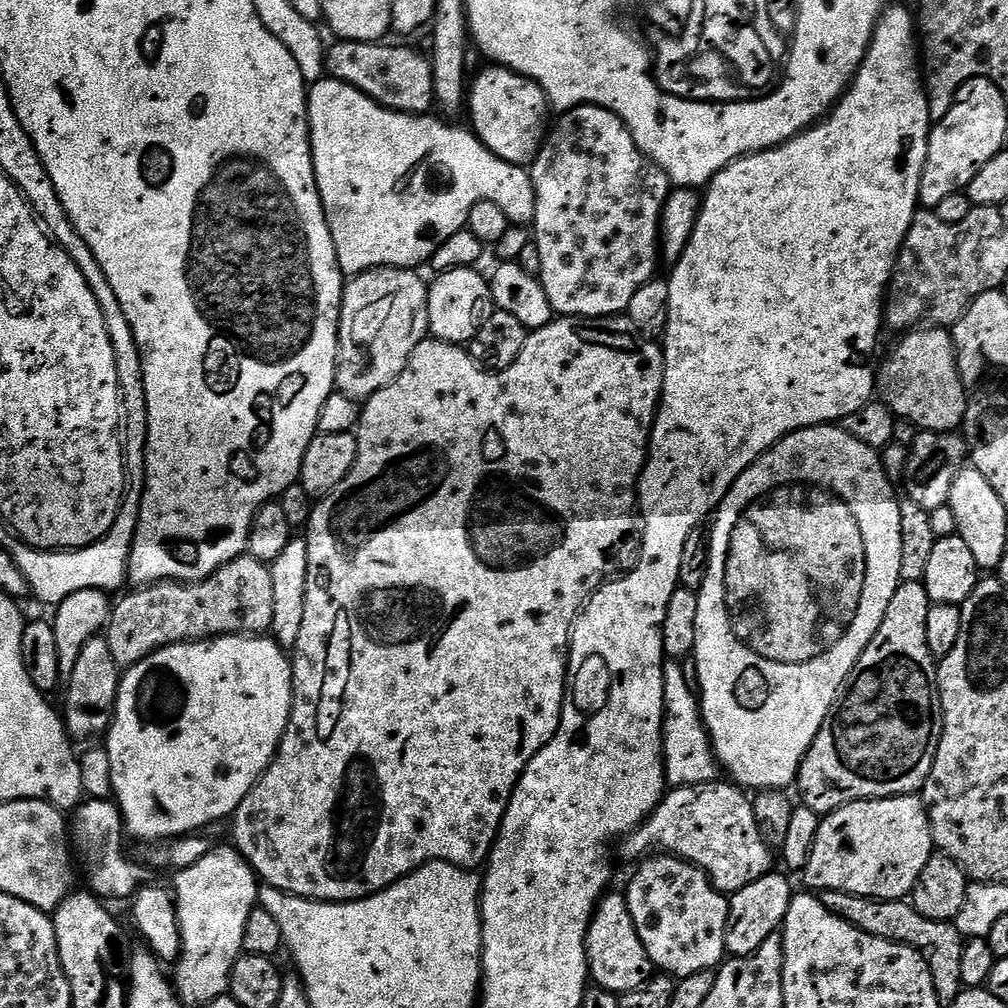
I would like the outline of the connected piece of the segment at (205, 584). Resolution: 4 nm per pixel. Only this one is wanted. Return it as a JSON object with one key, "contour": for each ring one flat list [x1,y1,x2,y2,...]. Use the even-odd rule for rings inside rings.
{"contour":[[247,554,226,562,204,580,181,582,162,580,158,584,145,584,125,591,120,601,113,603,106,625,110,654,122,670,133,668,150,654,171,644,184,644,188,640,215,640,218,636,259,636,272,626,274,614,274,582,272,569,267,563]]}

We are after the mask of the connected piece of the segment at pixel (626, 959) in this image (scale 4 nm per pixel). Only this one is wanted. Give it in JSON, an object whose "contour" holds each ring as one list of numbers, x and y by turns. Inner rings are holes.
{"contour":[[605,895,596,905,586,934,586,954,591,983,619,994,641,988,654,975,654,969,646,946,642,946,642,938,638,938,634,918,630,918,627,899,623,895,612,895]]}

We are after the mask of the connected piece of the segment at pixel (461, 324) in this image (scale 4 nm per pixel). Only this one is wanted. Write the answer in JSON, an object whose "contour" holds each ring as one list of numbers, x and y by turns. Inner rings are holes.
{"contour":[[475,267,455,268,441,272,428,289,428,331,431,339,447,344,471,345,472,339,493,311,492,289,489,281,476,273]]}

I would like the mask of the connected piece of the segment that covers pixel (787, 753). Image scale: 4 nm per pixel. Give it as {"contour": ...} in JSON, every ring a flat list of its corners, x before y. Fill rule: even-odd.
{"contour":[[831,423,815,424,812,428,799,428,768,449,735,480,716,509,716,525,712,528,712,540,710,536,708,544,704,582,698,588,694,680,698,685,700,715,712,740,712,751,716,753,719,767,723,771,725,768,739,787,745,790,784,790,789,787,787,784,795,781,818,730,829,719,846,681,853,675,858,658,874,638,890,598,902,583,900,500,892,497,892,490,894,484,884,472,877,449,858,442,858,438,845,432,843,427]]}

